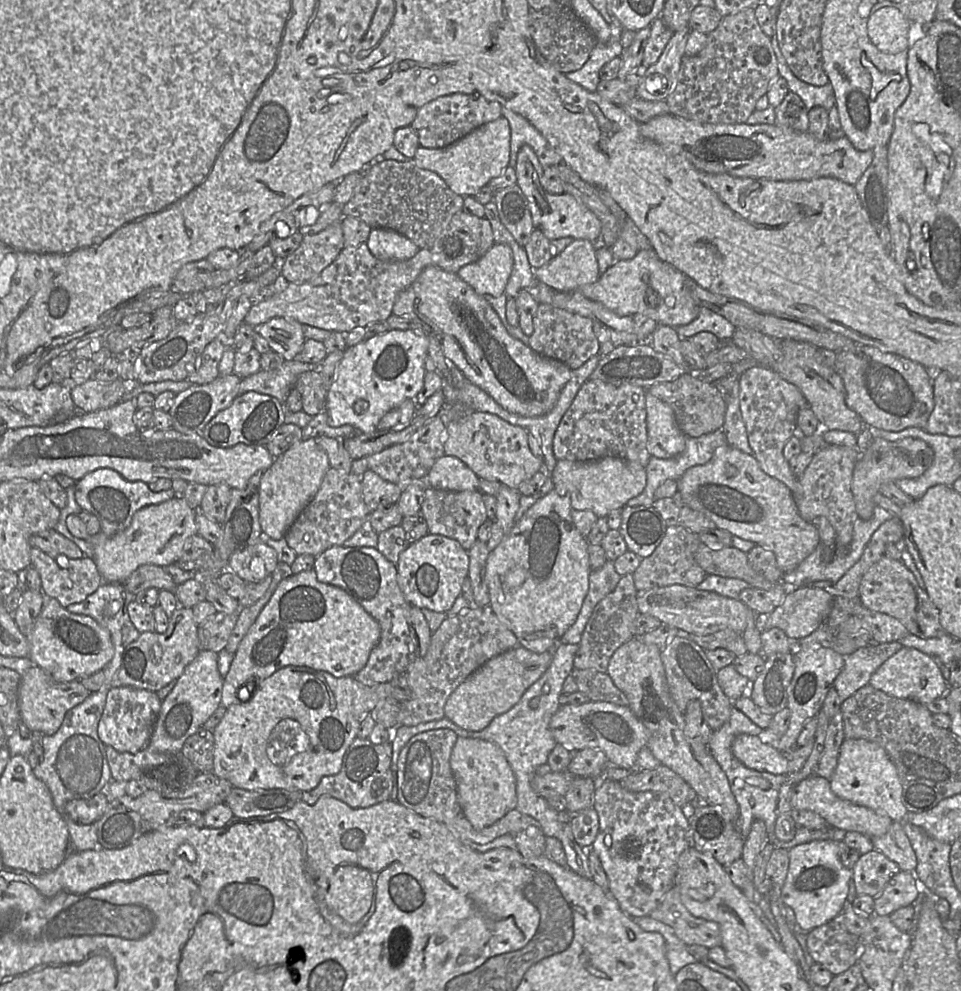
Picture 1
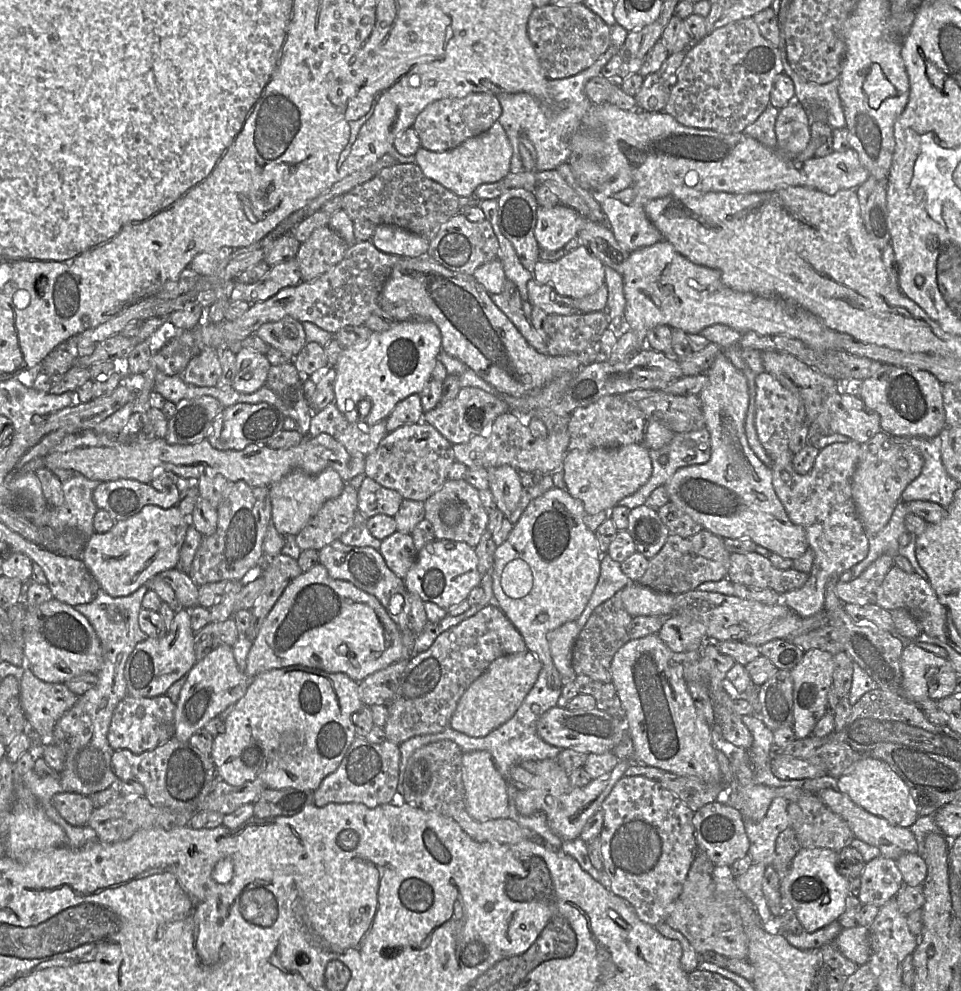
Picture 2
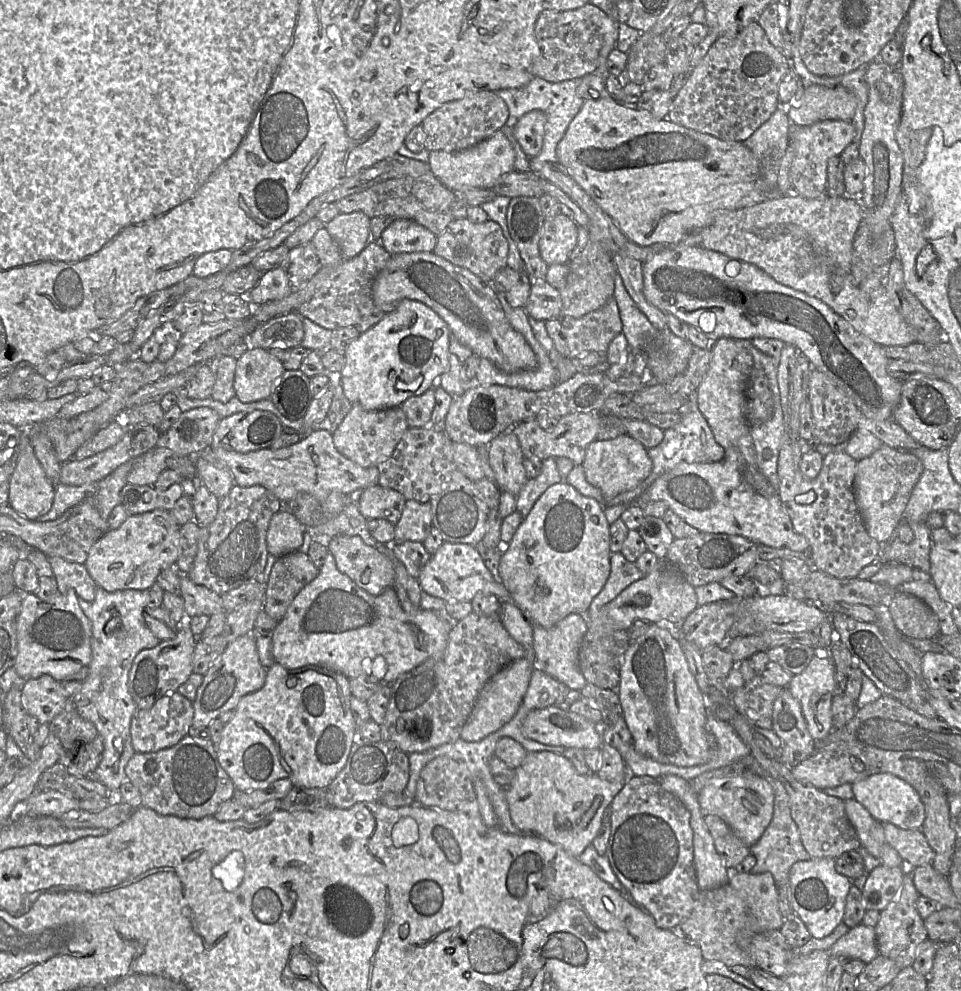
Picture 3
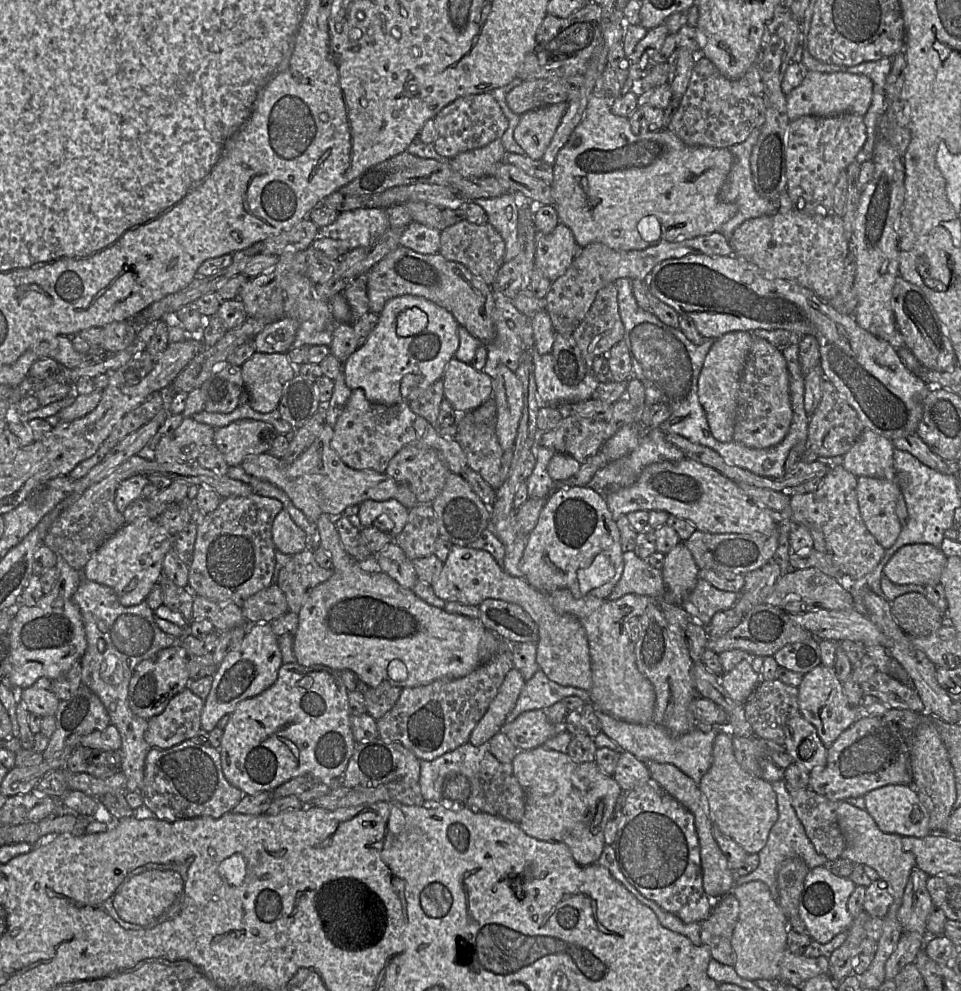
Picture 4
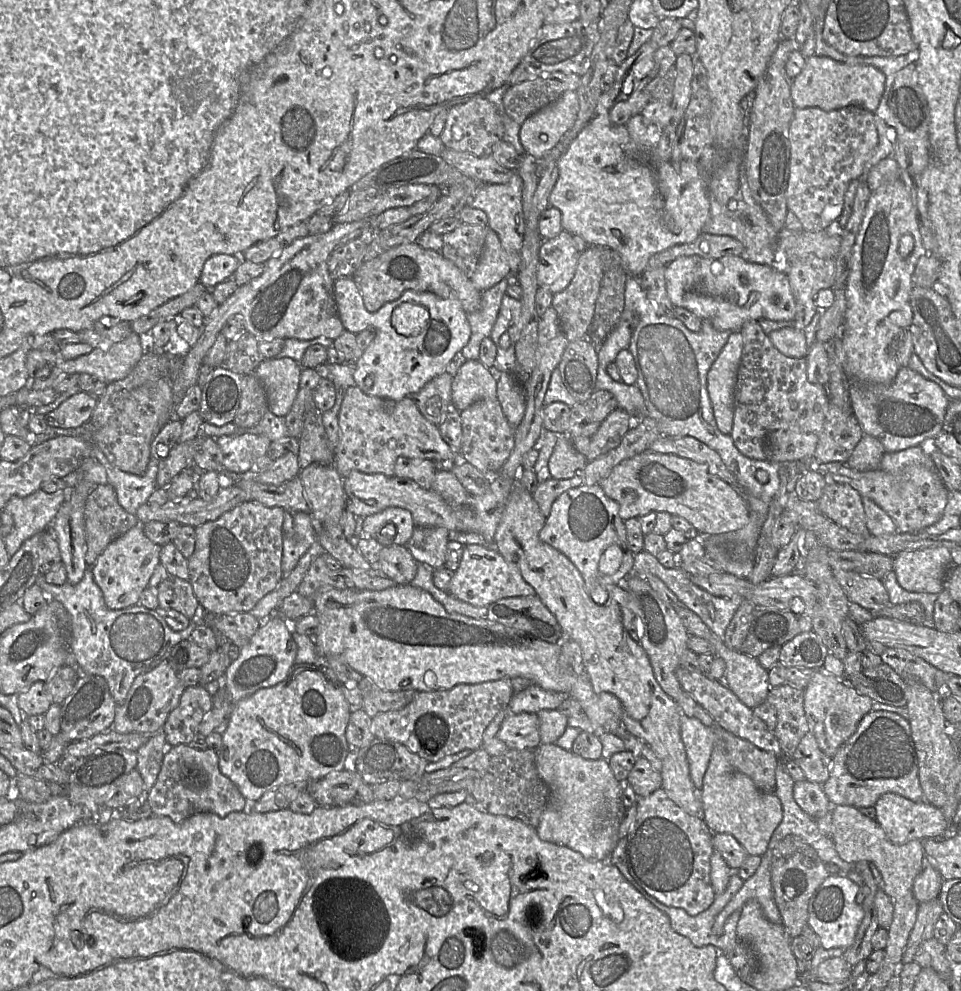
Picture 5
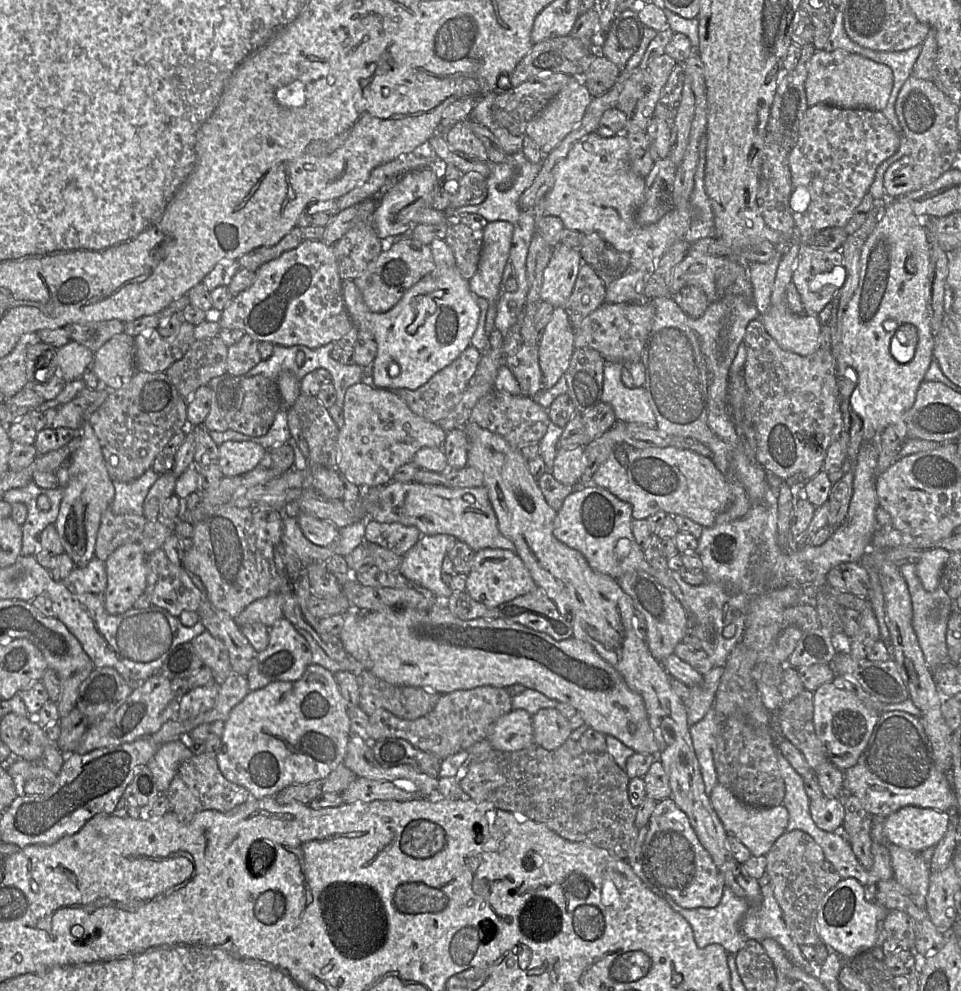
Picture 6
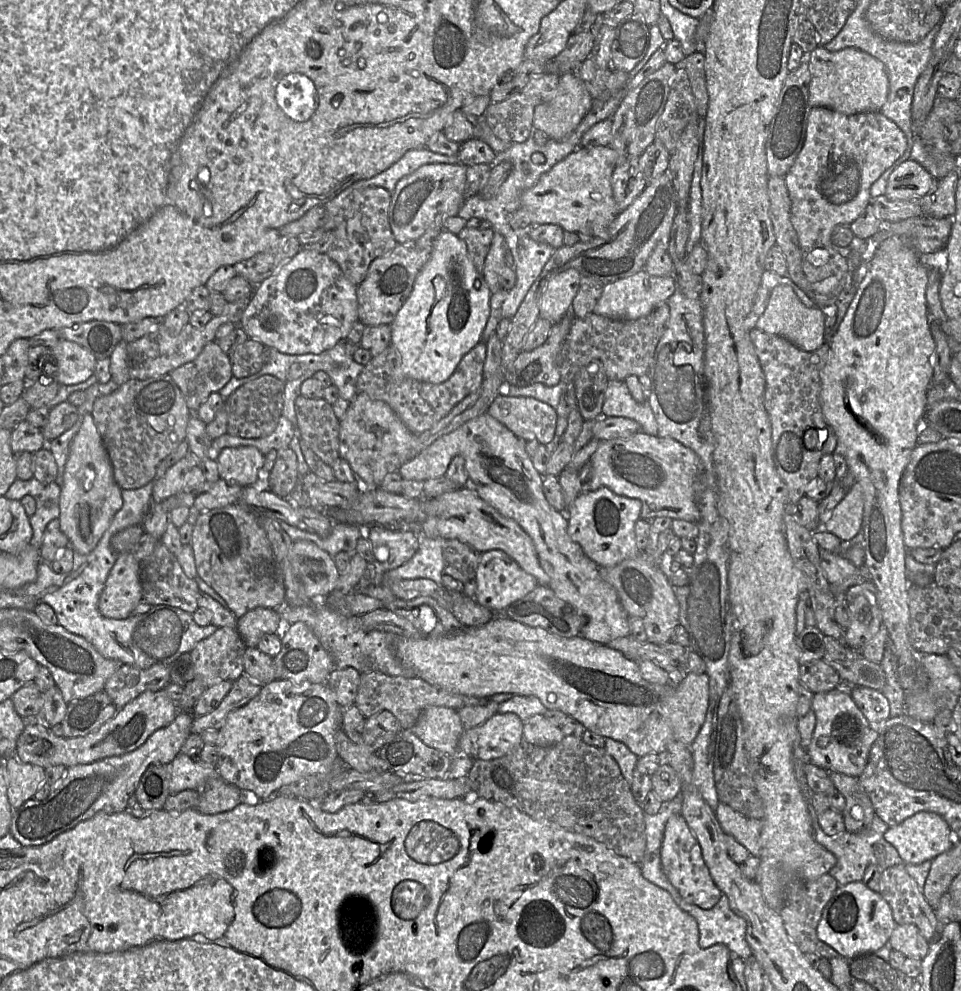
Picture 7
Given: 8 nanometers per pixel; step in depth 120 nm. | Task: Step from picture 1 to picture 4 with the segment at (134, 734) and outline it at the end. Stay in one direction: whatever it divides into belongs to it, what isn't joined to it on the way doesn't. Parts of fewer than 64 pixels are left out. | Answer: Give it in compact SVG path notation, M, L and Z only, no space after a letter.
M185 688L158 715L148 719L144 734L151 748L169 749L192 739L201 729L204 700Z

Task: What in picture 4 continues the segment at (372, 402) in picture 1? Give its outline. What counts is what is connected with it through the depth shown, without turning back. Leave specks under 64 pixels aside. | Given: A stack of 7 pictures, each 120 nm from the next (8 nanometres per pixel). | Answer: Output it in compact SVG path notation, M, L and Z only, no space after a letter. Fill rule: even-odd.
M402 295L391 298L379 314L378 323L366 342L342 363L347 387L362 389L373 403L395 405L411 402L442 378L459 347L458 327L458 322L448 310L424 297ZM413 307L426 313L427 326L416 335L400 337L396 333L397 316Z

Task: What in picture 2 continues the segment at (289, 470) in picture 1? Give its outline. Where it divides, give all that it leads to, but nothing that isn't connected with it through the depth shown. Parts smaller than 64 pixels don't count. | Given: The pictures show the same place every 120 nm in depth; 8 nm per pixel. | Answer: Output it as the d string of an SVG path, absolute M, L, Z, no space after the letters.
M331 468L317 475L309 475L300 470L294 470L280 481L269 487L272 505L271 522L282 535L298 534L317 514L325 502L338 497L345 486L340 475Z

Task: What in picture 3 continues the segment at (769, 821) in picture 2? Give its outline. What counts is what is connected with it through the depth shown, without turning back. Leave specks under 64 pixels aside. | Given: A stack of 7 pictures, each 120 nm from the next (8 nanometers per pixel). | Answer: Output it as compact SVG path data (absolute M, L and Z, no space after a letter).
M777 779L768 780L775 795L773 817L761 838L750 847L750 852L756 857L757 862L749 873L770 872L778 888L779 885L788 884L790 869L796 862L809 860L811 856L803 846L799 829L791 816L789 795L785 787Z

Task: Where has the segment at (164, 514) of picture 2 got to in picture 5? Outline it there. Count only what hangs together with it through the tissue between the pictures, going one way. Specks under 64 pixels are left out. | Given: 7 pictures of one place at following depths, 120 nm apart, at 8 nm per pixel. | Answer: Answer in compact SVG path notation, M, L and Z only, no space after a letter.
M137 524L112 541L98 556L92 568L96 584L101 589L106 605L114 610L139 604L142 592L160 563L161 546L153 543L144 533L144 524Z

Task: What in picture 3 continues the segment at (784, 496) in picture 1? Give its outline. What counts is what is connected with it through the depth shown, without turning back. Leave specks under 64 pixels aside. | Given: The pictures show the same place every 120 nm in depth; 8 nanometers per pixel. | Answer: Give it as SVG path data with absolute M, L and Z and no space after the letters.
M723 337L710 342L711 361L696 390L698 409L706 419L715 441L725 450L723 459L717 462L704 463L682 462L657 478L633 504L643 506L648 502L664 501L668 508L700 532L738 535L756 544L809 553L807 539L794 530L777 491L757 467L753 441L750 435L750 425L745 415L746 388L754 362L749 349L739 341Z

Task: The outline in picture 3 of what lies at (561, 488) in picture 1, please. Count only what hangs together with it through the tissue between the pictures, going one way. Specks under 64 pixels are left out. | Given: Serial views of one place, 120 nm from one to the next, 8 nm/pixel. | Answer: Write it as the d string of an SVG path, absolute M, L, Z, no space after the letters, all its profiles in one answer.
M627 434L608 440L596 440L586 448L582 463L586 480L598 488L606 501L637 487L651 473L653 462L647 449Z

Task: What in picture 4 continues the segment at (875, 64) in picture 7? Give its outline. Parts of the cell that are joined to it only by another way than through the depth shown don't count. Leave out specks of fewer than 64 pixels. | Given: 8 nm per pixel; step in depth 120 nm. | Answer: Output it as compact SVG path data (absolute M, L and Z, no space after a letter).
M807 71L802 83L787 95L787 114L790 121L805 115L827 117L845 112L864 116L871 105L872 95L873 82L865 75Z

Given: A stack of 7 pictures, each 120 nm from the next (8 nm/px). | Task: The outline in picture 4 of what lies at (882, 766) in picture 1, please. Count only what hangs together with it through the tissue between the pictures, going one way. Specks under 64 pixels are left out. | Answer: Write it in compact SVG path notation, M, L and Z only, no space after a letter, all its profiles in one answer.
M886 785L866 793L863 798L865 811L871 815L881 831L901 837L925 837L931 834L928 810L912 785Z

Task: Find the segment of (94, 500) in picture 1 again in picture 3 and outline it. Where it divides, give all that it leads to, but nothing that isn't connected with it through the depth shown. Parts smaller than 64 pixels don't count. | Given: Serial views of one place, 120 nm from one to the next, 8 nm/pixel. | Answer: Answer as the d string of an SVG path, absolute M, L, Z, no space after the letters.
M127 483L120 492L120 504L128 515L155 509L170 511L182 495L184 493L180 483L174 483L165 490L150 485L138 486Z

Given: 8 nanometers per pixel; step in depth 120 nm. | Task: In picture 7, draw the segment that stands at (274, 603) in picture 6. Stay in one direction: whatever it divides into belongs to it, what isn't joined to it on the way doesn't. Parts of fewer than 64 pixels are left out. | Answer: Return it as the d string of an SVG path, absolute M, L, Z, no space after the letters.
M254 608L237 620L237 630L247 647L257 647L265 634L273 634L282 629L283 622L279 609Z

